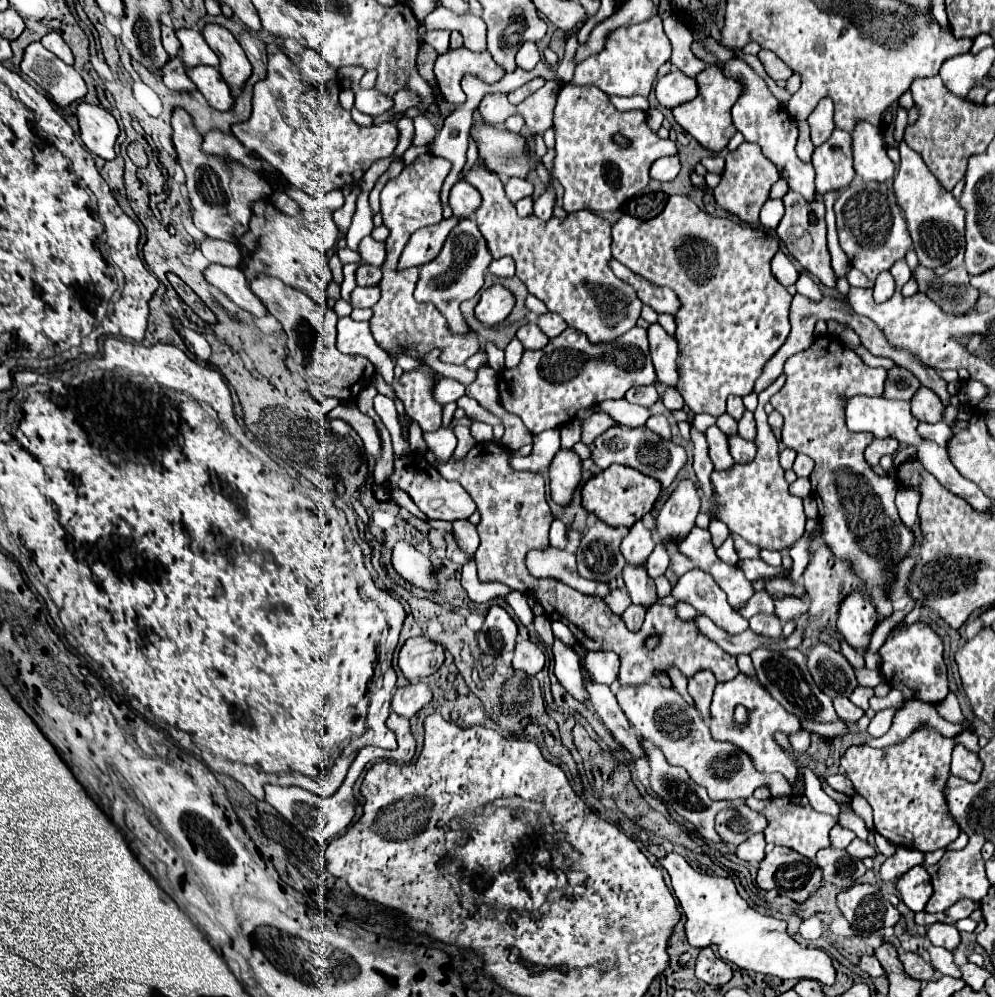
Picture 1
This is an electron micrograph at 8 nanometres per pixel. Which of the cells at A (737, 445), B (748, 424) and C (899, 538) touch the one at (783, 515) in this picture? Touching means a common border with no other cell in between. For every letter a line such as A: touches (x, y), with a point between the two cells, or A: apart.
A: touches (750, 460)
B: touches (755, 426)
C: touches (781, 387)

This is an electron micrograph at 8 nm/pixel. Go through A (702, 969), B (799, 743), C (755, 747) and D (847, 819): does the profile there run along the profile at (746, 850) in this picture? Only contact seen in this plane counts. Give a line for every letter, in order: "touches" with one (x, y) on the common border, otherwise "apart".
A: apart
B: apart
C: apart
D: apart

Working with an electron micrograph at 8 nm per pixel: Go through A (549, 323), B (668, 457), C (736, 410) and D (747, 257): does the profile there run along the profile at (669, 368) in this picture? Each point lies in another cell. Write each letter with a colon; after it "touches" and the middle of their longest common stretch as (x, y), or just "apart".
A: apart
B: apart
C: apart
D: touches (676, 360)

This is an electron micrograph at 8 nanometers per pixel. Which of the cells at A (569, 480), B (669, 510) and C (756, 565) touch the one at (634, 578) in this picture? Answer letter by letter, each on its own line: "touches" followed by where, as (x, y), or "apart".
A: apart
B: apart
C: apart

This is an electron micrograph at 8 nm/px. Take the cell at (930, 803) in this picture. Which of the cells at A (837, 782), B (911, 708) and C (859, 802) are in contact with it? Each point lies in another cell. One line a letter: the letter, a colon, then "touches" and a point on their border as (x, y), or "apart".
A: touches (848, 779)
B: touches (918, 728)
C: touches (869, 806)

